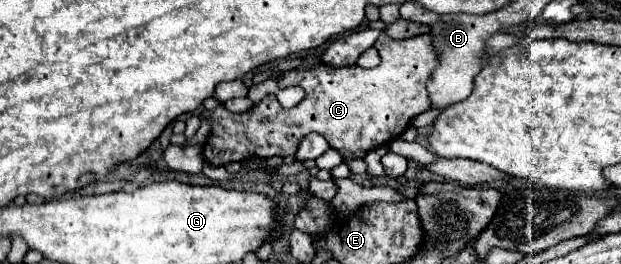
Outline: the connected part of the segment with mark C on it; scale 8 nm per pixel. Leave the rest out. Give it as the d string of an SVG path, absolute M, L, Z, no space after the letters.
M382 33L374 45L380 53L380 65L374 69L362 69L358 65L332 67L316 65L306 71L288 71L280 77L278 87L302 87L306 97L292 109L280 107L276 95L266 95L246 113L230 113L224 105L218 105L212 113L204 111L202 117L212 121L210 135L204 143L202 157L214 167L222 167L232 161L244 163L248 157L286 157L294 155L304 135L316 131L330 147L350 157L356 151L372 151L376 145L386 145L400 137L412 117L430 109L426 81L436 69L436 51L432 37L418 35L412 39L390 39Z

